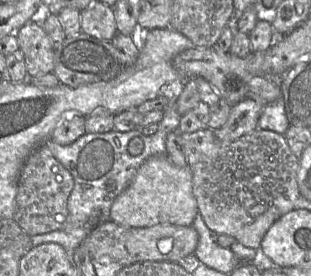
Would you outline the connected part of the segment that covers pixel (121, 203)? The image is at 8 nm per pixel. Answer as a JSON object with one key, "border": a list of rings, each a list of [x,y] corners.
{"border":[[[152,156],[142,163],[128,187],[113,201],[110,220],[125,227],[144,228],[164,223],[190,226],[198,211],[188,165],[177,167],[168,156]]]}

